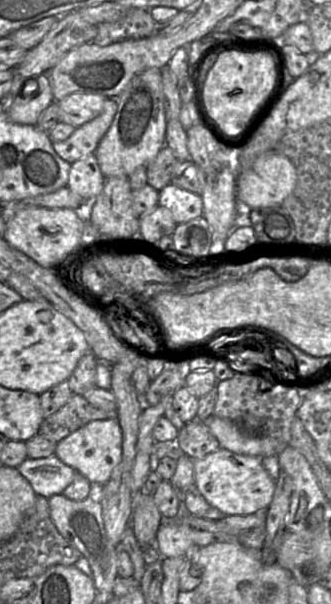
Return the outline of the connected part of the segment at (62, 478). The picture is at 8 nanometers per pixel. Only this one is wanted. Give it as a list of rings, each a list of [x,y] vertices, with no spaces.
[[[55,455],[39,459],[27,458],[17,469],[30,483],[35,494],[47,499],[56,494],[63,494],[74,475],[78,473]]]

